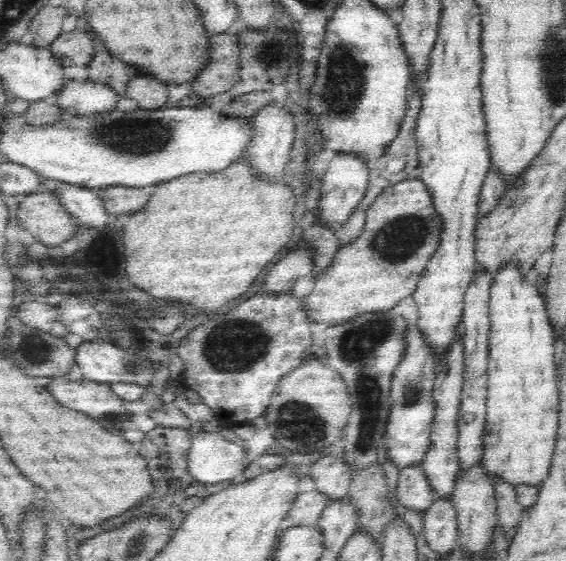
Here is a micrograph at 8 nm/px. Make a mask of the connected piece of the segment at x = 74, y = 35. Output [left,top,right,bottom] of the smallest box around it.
[50,29,94,68]

